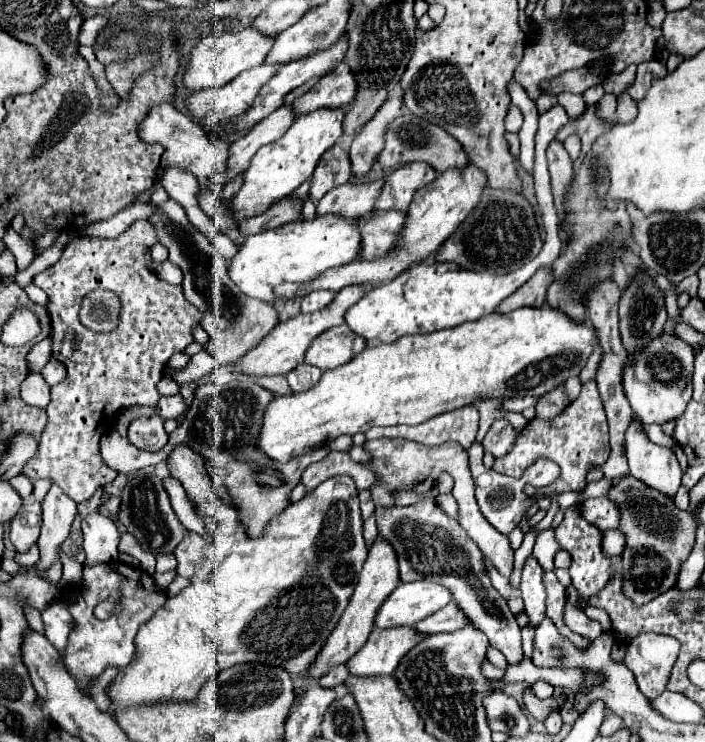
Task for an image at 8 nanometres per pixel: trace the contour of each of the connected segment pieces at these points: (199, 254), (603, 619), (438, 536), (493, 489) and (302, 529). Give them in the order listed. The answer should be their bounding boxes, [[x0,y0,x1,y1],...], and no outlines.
[[149,199,277,365],[585,605,611,633],[375,501,523,663],[469,443,531,535],[105,445,367,711]]

